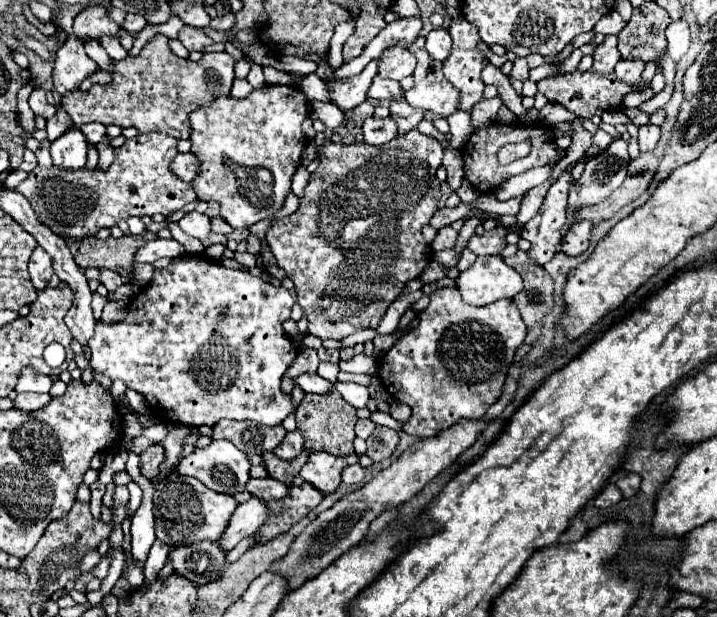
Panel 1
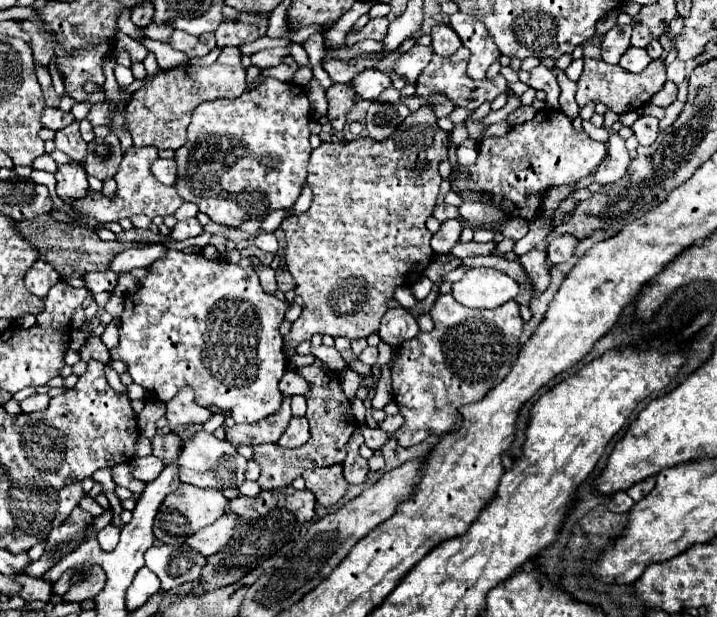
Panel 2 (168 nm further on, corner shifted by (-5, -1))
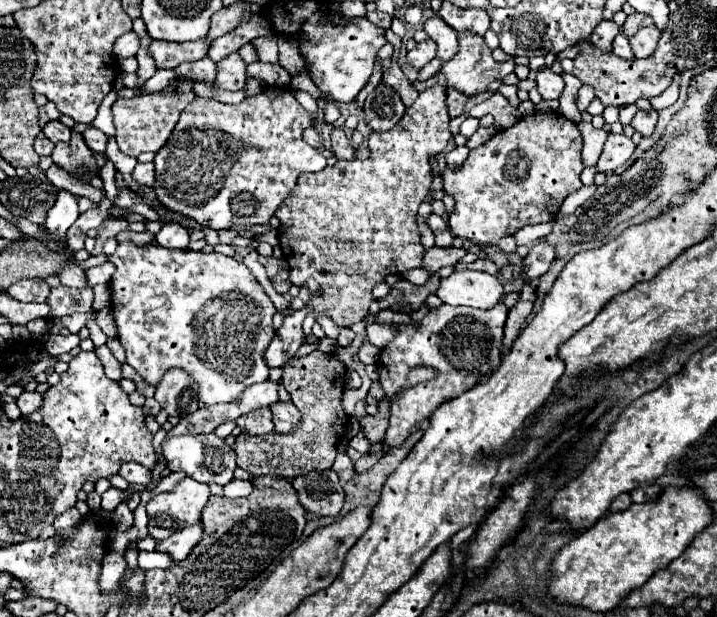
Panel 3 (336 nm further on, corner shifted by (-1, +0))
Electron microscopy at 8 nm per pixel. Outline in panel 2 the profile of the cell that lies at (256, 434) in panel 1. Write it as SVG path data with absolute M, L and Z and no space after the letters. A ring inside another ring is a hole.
M291 397L283 399L281 411L277 415L269 415L269 419L261 419L251 425L233 425L227 431L227 441L235 447L239 445L259 445L259 443L277 443L283 431L291 421Z

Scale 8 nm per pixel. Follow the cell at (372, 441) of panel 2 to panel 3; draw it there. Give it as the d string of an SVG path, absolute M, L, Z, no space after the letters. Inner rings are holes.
M359 430L359 434L349 440L349 446L353 446L353 448L355 448L357 452L361 452L361 454L367 454L371 442L369 442L369 438L363 434L363 430Z

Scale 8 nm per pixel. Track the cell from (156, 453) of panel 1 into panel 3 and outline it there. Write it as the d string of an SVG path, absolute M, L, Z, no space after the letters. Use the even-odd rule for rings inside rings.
M125 462L119 468L119 474L129 482L129 484L149 484L151 482L151 470L147 470L145 466L137 464L137 462Z

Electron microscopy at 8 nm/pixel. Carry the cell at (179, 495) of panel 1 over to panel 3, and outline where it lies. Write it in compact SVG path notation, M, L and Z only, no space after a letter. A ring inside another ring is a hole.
M183 478L169 492L155 494L147 502L149 536L159 542L185 526L199 524L207 498L209 486L191 478Z

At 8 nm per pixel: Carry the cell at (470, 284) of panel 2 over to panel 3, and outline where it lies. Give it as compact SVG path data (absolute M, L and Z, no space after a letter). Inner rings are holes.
M463 270L441 278L437 296L451 306L471 306L485 310L503 300L505 288L497 276L479 270Z

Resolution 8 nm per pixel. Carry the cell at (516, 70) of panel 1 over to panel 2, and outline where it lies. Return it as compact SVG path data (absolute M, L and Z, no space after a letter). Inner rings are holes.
M545 65L535 67L535 69L531 71L531 81L529 81L529 85L531 85L533 89L543 89L543 91L547 93L547 105L549 105L551 109L559 109L557 99L559 99L561 89L559 89L557 77L553 75L551 69L547 69Z

